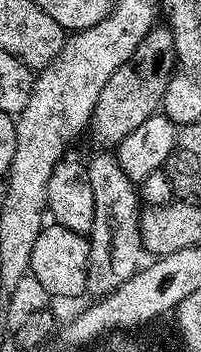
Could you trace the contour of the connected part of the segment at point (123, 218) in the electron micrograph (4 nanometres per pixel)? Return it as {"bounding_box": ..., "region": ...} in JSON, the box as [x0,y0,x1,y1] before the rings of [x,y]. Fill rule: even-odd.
{"bounding_box":[86,153,145,299],"region":[[[99,153],[86,162],[87,178],[93,187],[95,214],[89,234],[91,254],[87,272],[87,293],[98,299],[117,291],[125,279],[129,279],[141,268],[139,256],[144,256],[145,246],[141,235],[141,202],[136,182],[121,171],[118,156]]]}

